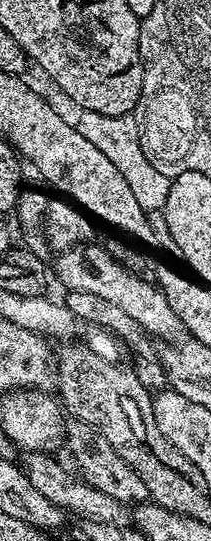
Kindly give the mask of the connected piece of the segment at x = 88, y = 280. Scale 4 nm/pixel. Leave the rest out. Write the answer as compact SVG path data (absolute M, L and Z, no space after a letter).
M94 245L69 247L67 251L61 252L57 256L58 260L55 261L54 267L52 263L53 278L55 275L63 283L66 291L92 293L96 297L104 297L104 301L124 309L124 313L128 313L128 317L132 317L132 321L136 321L139 327L151 336L166 334L169 336L171 334L169 331L173 327L177 328L179 322L172 313L164 293L158 290L153 282L147 281L141 275L133 275L128 268L117 263L105 246L90 246Z

